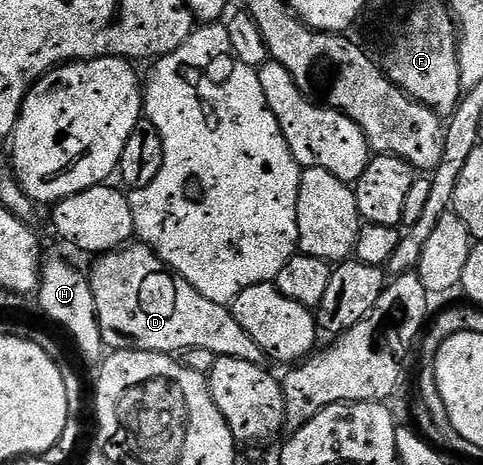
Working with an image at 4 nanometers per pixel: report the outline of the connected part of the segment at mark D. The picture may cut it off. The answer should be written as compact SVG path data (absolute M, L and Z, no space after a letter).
M127 244L97 259L89 271L90 287L96 300L103 343L111 351L147 350L177 355L192 348L208 348L219 358L248 360L263 365L262 349L240 328L233 313L223 303L208 300L188 280L176 277L145 244Z

